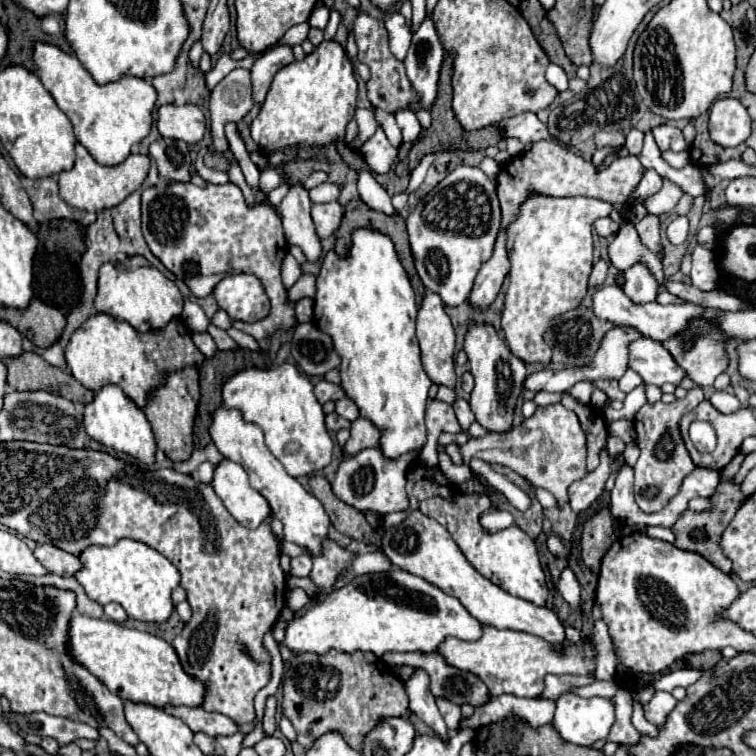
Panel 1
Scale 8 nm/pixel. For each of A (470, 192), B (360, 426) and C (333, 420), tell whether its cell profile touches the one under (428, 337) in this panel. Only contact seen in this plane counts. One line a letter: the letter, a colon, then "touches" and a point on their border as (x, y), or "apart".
A: touches (439, 296)
B: apart
C: apart

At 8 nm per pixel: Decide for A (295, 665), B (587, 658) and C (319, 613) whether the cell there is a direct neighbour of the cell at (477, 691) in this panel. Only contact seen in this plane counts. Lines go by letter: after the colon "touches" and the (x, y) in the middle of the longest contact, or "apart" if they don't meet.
A: touches (387, 663)
B: touches (465, 670)
C: touches (408, 651)

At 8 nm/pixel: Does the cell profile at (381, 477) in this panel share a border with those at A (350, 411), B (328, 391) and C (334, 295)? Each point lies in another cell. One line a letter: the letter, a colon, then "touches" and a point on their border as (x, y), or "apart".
A: apart
B: apart
C: touches (396, 456)

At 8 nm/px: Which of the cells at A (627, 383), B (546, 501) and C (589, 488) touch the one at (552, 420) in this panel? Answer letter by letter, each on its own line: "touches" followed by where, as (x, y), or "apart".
A: apart
B: touches (548, 491)
C: touches (570, 485)

